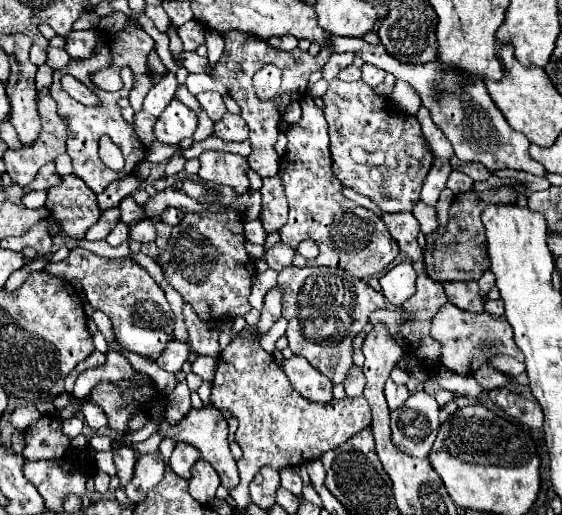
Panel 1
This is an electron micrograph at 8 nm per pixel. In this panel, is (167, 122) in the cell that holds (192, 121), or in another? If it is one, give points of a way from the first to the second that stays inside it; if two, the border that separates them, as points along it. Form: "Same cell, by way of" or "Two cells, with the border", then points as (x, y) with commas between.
Same cell, by way of (182, 131)

